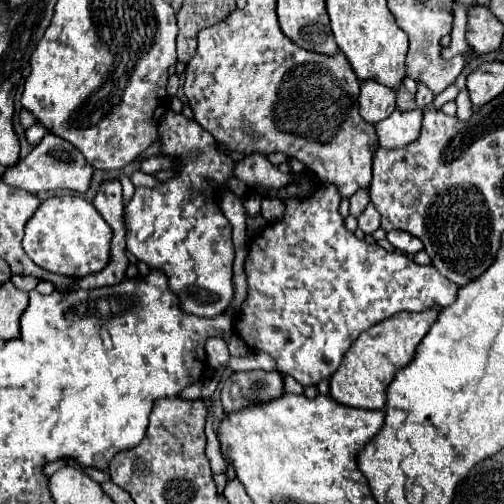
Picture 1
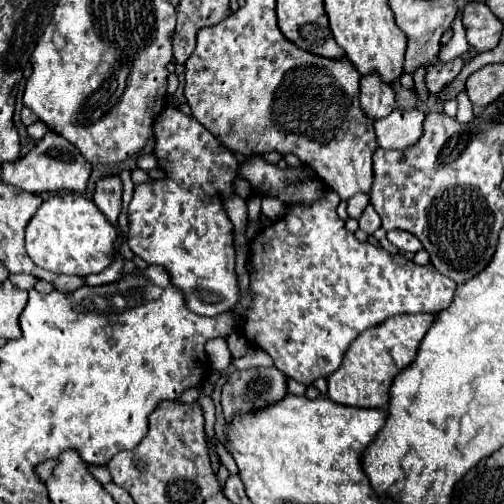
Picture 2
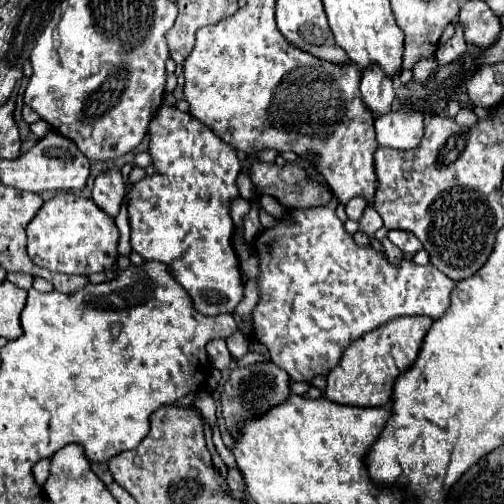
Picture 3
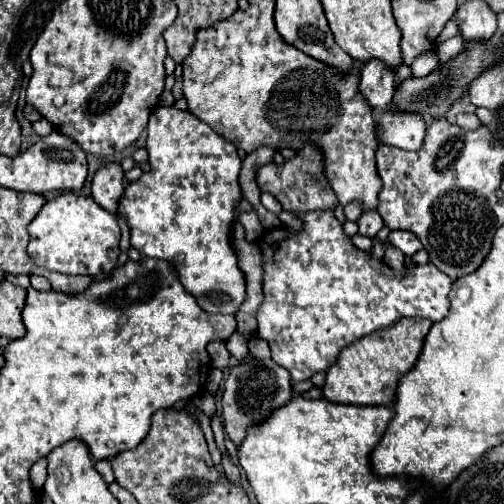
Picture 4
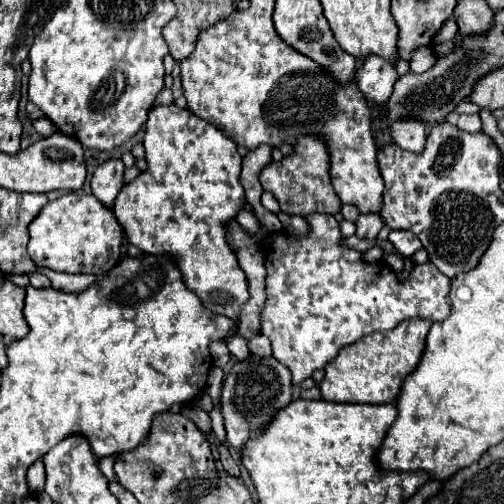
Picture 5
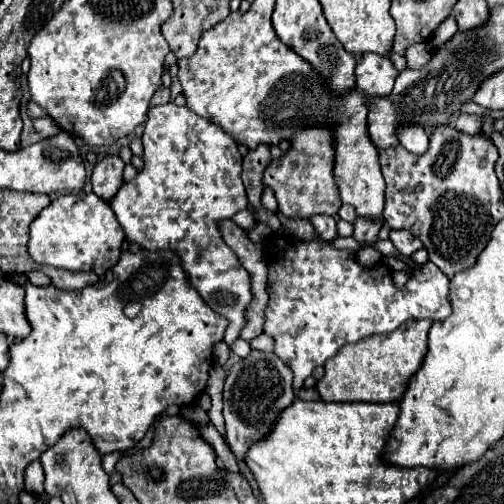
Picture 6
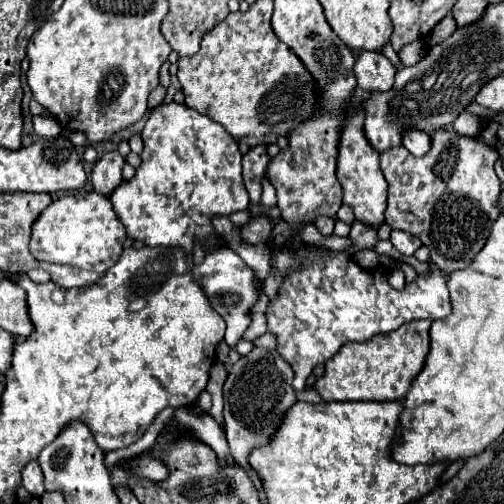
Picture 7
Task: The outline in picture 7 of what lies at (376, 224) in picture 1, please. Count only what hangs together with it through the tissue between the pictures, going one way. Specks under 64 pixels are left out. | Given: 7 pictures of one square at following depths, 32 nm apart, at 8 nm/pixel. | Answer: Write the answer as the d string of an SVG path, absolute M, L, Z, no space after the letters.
M356 220L356 222L352 222L352 226L350 226L348 238L352 240L352 246L346 248L346 254L348 254L348 256L354 256L354 254L360 252L360 250L366 250L366 248L374 248L374 246L376 246L376 242L378 242L378 230L368 228L366 224L360 224L360 222Z

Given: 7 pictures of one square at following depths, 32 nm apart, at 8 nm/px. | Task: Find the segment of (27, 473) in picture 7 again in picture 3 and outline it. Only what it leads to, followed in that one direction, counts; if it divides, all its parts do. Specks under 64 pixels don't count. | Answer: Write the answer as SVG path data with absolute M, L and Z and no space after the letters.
M48 458L40 460L40 462L32 468L32 476L34 476L36 484L42 486L42 484L46 482L46 478L48 478L48 468L50 468L50 460L48 460Z

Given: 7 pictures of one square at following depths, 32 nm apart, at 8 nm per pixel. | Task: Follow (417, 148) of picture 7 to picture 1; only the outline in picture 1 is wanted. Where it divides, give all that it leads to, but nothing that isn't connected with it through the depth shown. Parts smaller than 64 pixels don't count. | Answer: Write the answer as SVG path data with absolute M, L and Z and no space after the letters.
M394 110L388 120L378 122L376 124L376 134L378 134L378 142L380 148L402 148L412 144L422 128L422 110L410 110L410 112L402 112L402 110Z

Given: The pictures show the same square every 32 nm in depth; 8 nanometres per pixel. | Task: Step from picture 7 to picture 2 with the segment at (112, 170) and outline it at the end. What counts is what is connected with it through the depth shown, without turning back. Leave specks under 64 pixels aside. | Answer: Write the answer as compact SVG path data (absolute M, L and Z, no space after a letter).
M106 176L96 182L96 190L92 196L94 204L100 208L100 212L114 224L118 220L120 208L122 208L122 180L120 176Z

